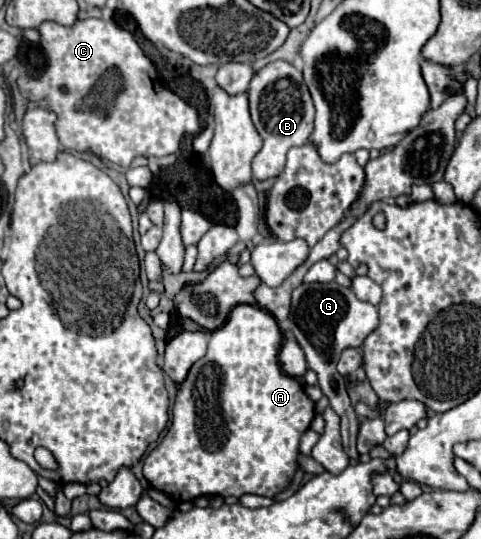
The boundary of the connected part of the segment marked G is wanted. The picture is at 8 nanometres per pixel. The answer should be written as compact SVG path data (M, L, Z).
M302 283L292 293L292 311L290 311L290 331L298 339L308 367L318 375L318 385L322 393L330 399L330 407L340 415L340 431L344 451L350 459L360 461L356 451L358 419L348 397L346 379L336 371L338 357L348 347L360 347L364 339L378 327L378 311L374 305L356 299L352 289L340 287L338 283Z

